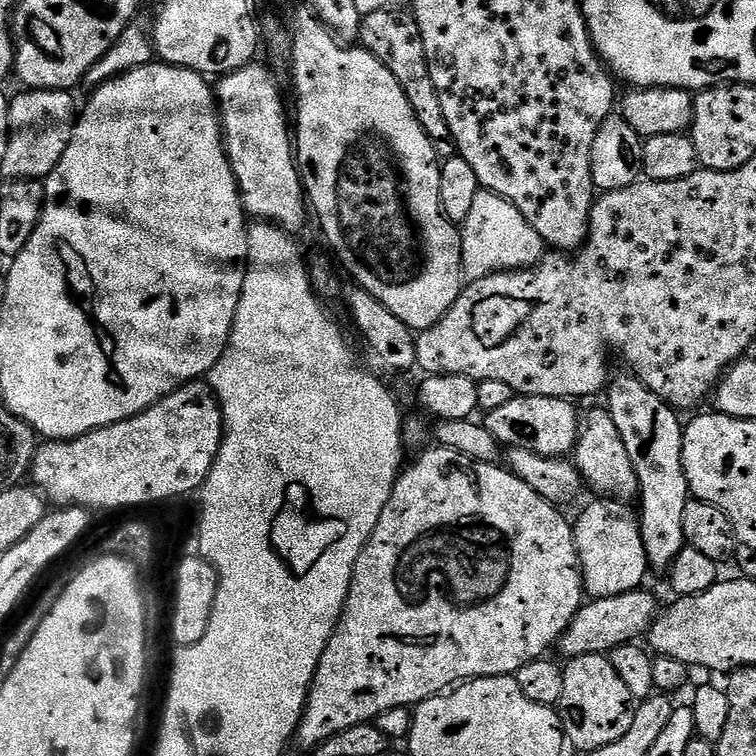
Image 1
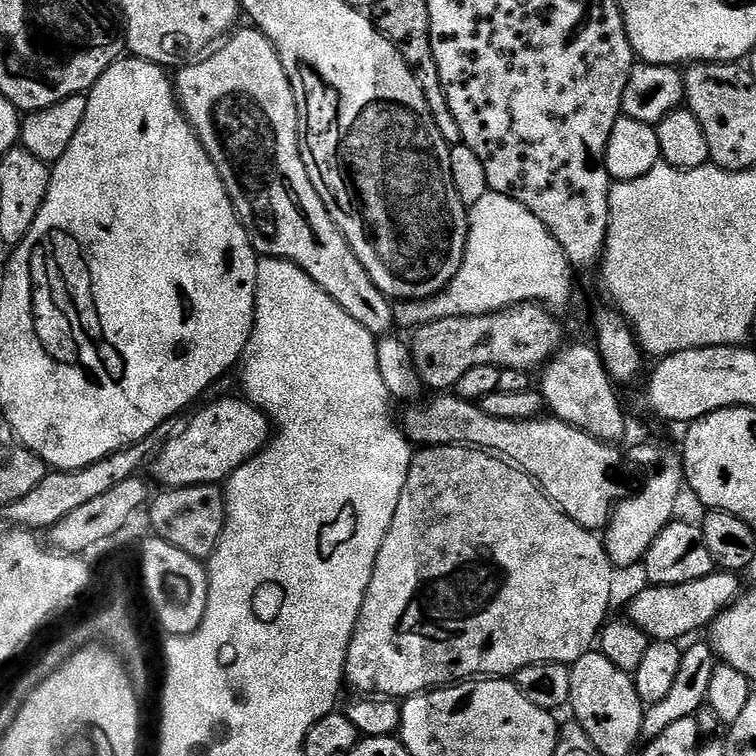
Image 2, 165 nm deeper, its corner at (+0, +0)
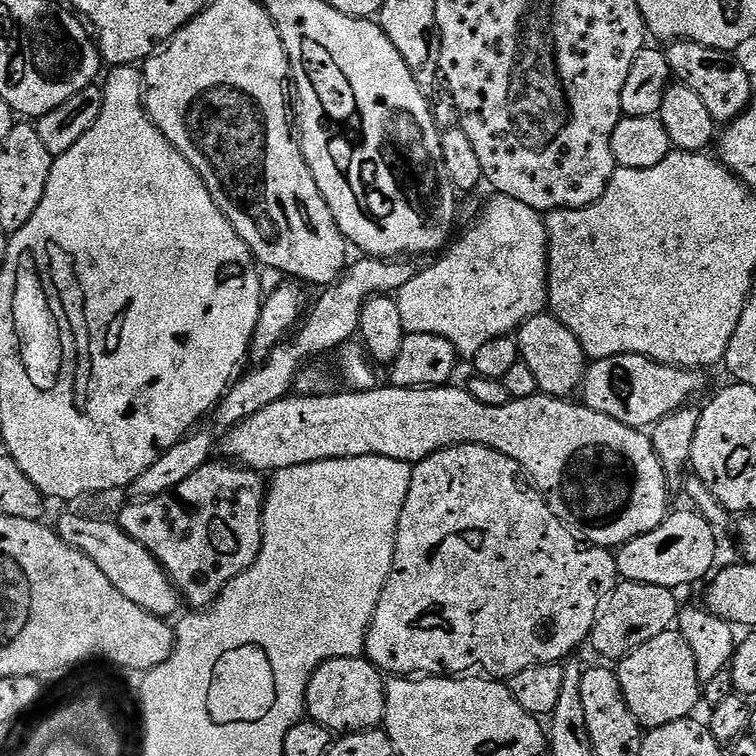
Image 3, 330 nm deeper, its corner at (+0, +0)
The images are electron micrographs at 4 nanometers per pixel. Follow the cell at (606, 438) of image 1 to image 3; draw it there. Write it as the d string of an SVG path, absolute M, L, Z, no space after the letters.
M541 314L521 324L514 333L514 339L520 348L520 359L530 366L538 389L545 396L568 398L579 389L584 382L586 357L578 338L561 320L551 314Z

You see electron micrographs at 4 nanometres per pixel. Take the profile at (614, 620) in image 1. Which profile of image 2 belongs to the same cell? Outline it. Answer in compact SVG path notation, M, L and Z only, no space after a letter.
M714 570L706 578L681 584L658 584L647 586L628 604L627 619L638 630L648 635L649 641L683 641L683 636L692 636L696 631L707 629L719 612L724 612L741 595L739 575L723 570Z

